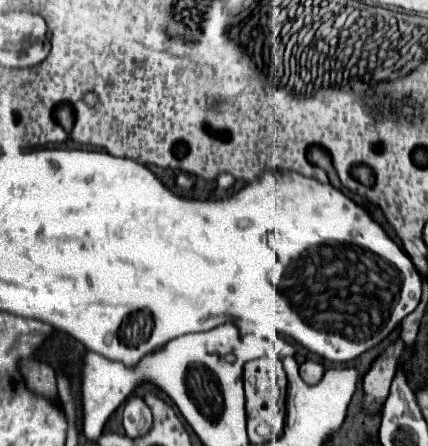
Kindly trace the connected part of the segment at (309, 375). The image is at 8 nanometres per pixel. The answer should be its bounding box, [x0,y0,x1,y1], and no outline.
[300,360,324,384]

